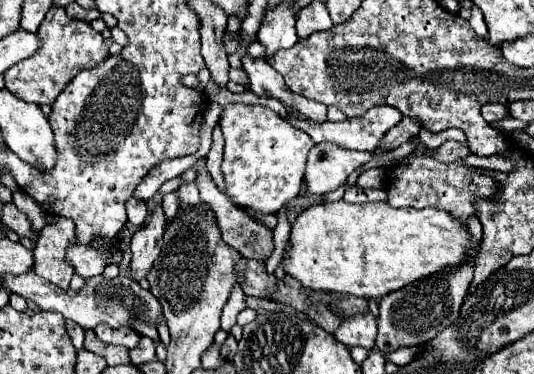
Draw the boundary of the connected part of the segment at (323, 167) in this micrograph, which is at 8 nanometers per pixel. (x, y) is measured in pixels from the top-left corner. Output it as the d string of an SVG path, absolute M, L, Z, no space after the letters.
M316 144L306 160L304 186L308 194L328 194L346 184L346 178L364 162L372 160L372 152L340 150L334 144Z

